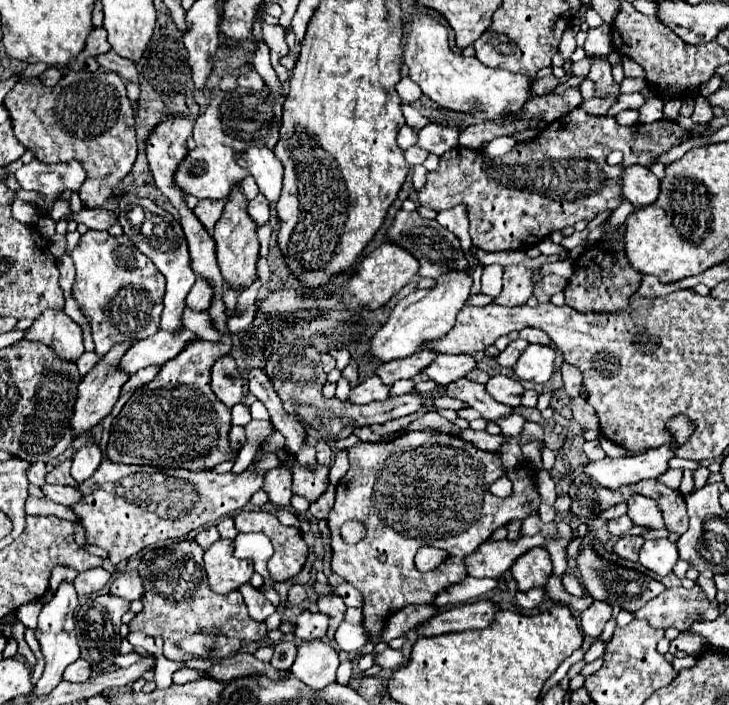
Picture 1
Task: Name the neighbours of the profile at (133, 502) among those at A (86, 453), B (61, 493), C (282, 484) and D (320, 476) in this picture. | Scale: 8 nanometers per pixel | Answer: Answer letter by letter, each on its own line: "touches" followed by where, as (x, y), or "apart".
A: touches (93, 472)
B: touches (78, 496)
C: touches (266, 472)
D: touches (277, 457)

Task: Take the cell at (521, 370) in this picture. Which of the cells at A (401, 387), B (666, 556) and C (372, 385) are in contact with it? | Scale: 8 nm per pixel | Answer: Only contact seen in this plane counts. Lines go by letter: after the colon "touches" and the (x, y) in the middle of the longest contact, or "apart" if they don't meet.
A: apart
B: apart
C: apart

